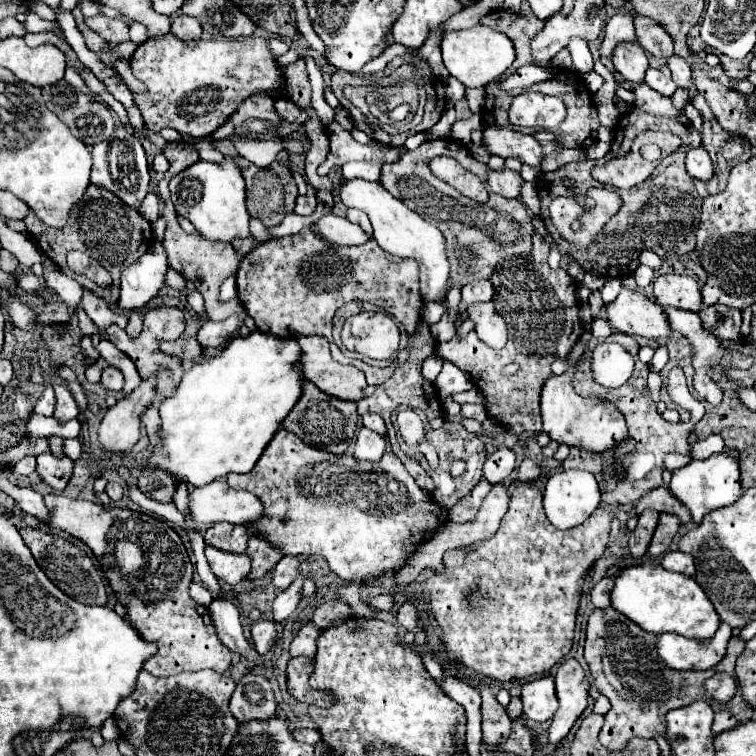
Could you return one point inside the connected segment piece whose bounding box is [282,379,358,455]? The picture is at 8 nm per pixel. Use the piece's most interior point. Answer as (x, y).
(325, 422)

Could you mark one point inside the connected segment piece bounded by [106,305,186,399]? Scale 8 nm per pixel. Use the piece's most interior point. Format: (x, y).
(163, 322)

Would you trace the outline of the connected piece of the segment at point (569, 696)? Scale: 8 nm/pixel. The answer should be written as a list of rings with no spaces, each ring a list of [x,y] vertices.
[[[568,659],[558,667],[554,683],[556,683],[556,697],[560,701],[560,707],[554,713],[552,723],[548,727],[546,743],[550,745],[558,745],[568,735],[574,721],[584,713],[588,705],[586,673],[576,659]]]

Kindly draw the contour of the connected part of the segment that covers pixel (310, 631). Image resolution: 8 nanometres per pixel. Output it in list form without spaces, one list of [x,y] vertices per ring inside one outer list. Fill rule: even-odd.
[[[306,623],[298,635],[294,637],[294,641],[290,643],[290,657],[310,657],[314,659],[314,653],[316,653],[316,637],[320,635],[320,631],[312,625],[312,623]]]

